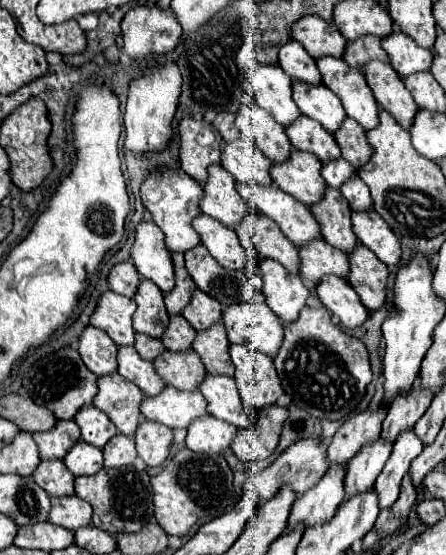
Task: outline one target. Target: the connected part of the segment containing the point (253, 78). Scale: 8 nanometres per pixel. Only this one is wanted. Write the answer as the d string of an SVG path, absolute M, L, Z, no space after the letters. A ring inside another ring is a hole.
M259 63L259 67L255 67L253 71L247 71L243 87L281 125L287 125L301 115L291 97L293 81L279 65Z

